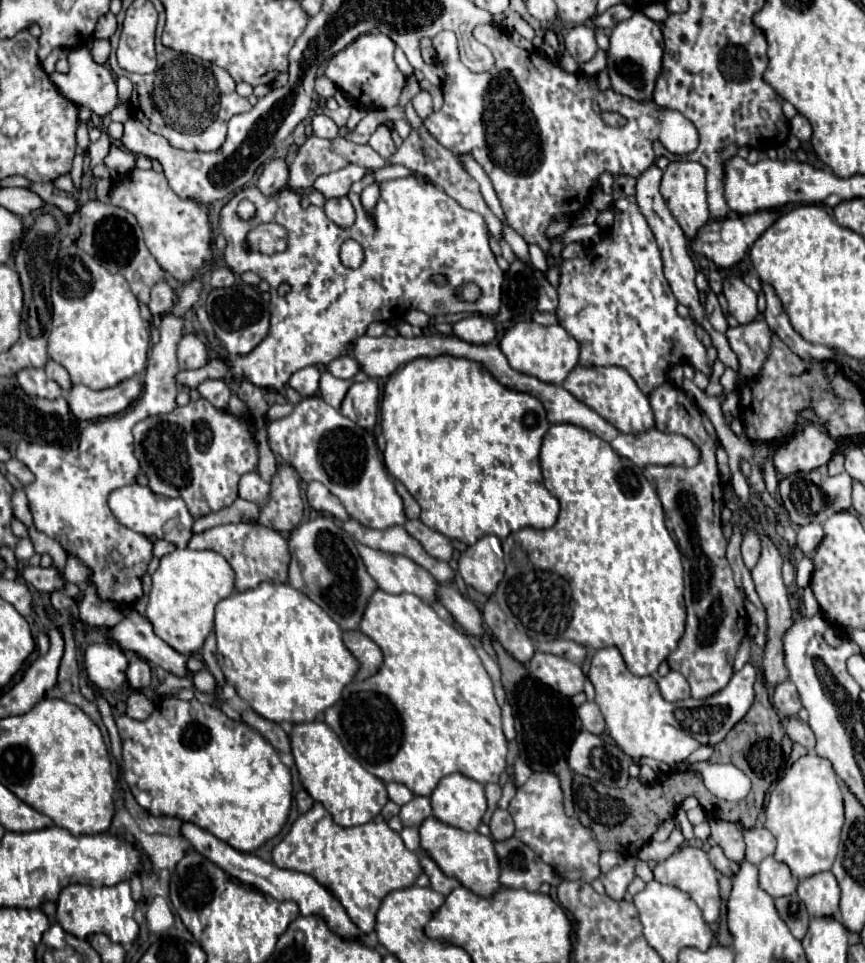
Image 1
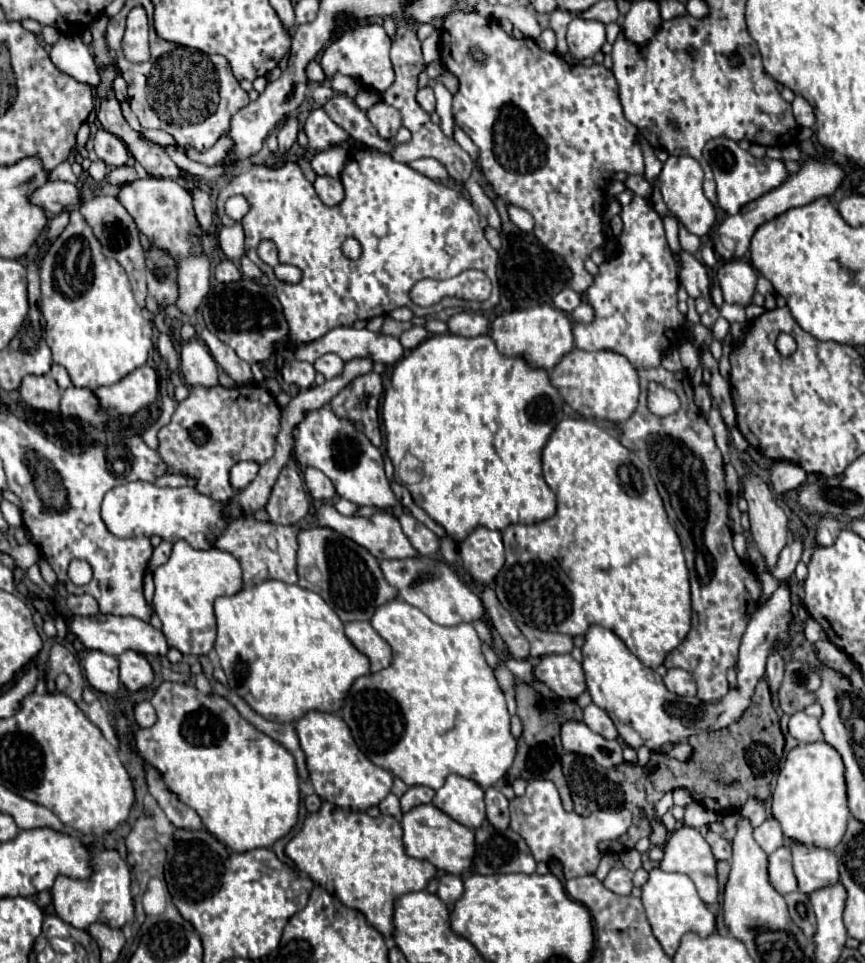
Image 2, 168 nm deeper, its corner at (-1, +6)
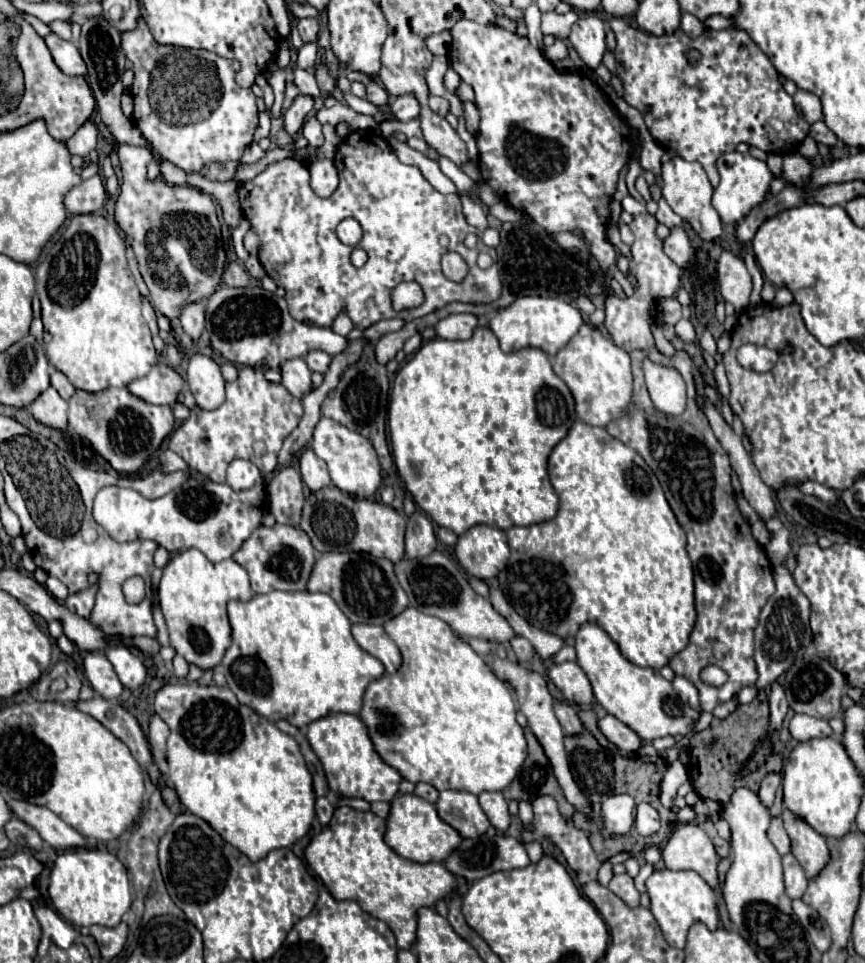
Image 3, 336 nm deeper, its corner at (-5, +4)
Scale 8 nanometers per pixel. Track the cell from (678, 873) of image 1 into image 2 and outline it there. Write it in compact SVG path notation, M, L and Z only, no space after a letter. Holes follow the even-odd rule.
M687 825L681 827L681 829L675 829L675 831L669 835L669 839L667 839L663 851L665 851L665 857L663 857L661 863L659 863L659 867L661 867L663 871L685 873L685 875L695 883L699 897L701 897L707 905L717 903L717 897L719 897L717 873L715 873L715 863L717 863L717 859L713 857L709 843L703 839L703 835L701 835L697 829L687 827Z

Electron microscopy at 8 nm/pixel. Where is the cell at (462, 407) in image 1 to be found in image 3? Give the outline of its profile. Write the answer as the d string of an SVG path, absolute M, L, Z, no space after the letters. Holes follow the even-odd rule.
M477 327L475 335L467 341L447 341L447 339L425 341L423 347L409 361L405 361L401 365L401 369L397 371L397 377L395 377L391 403L389 403L388 431L397 473L404 482L407 491L413 495L415 503L439 527L447 527L447 529L455 531L457 535L461 535L461 533L465 533L467 529L471 529L473 525L479 525L479 523L485 523L489 527L497 527L497 529L507 531L513 525L527 527L527 525L535 525L535 523L541 523L541 521L549 521L557 515L559 499L557 499L557 493L555 493L553 485L549 483L547 457L549 457L551 449L567 435L573 421L575 421L573 395L567 393L567 385L553 373L551 361L541 349L527 347L527 349L521 349L521 351L515 351L515 353L503 353L499 349L499 341L493 335L493 331L487 329L487 327Z

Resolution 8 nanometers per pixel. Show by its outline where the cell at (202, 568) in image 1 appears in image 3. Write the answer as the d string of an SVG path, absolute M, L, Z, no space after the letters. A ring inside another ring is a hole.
M187 549L175 553L159 583L159 605L169 629L171 647L187 661L201 669L213 669L221 663L221 657L231 641L231 629L227 619L227 601L249 601L251 587L247 571L233 559L211 563L201 551Z

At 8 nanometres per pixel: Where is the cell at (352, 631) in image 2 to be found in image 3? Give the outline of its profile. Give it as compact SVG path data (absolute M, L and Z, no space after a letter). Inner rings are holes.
M355 623L351 627L355 641L359 643L361 649L377 657L387 673L395 673L401 665L401 653L397 645L389 639L389 635L383 631L379 625L367 625L367 623Z

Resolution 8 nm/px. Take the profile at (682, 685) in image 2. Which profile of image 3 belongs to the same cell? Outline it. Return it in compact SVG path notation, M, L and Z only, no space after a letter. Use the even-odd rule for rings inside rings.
M675 677L673 687L687 705L693 705L693 709L699 709L699 691L687 677Z

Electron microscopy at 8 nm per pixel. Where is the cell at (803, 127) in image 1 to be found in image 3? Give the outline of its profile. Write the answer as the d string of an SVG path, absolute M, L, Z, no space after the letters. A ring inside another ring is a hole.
M799 89L799 91L793 95L793 99L795 99L795 107L797 107L799 115L801 115L807 123L815 123L815 121L823 119L821 101L819 101L817 95Z

